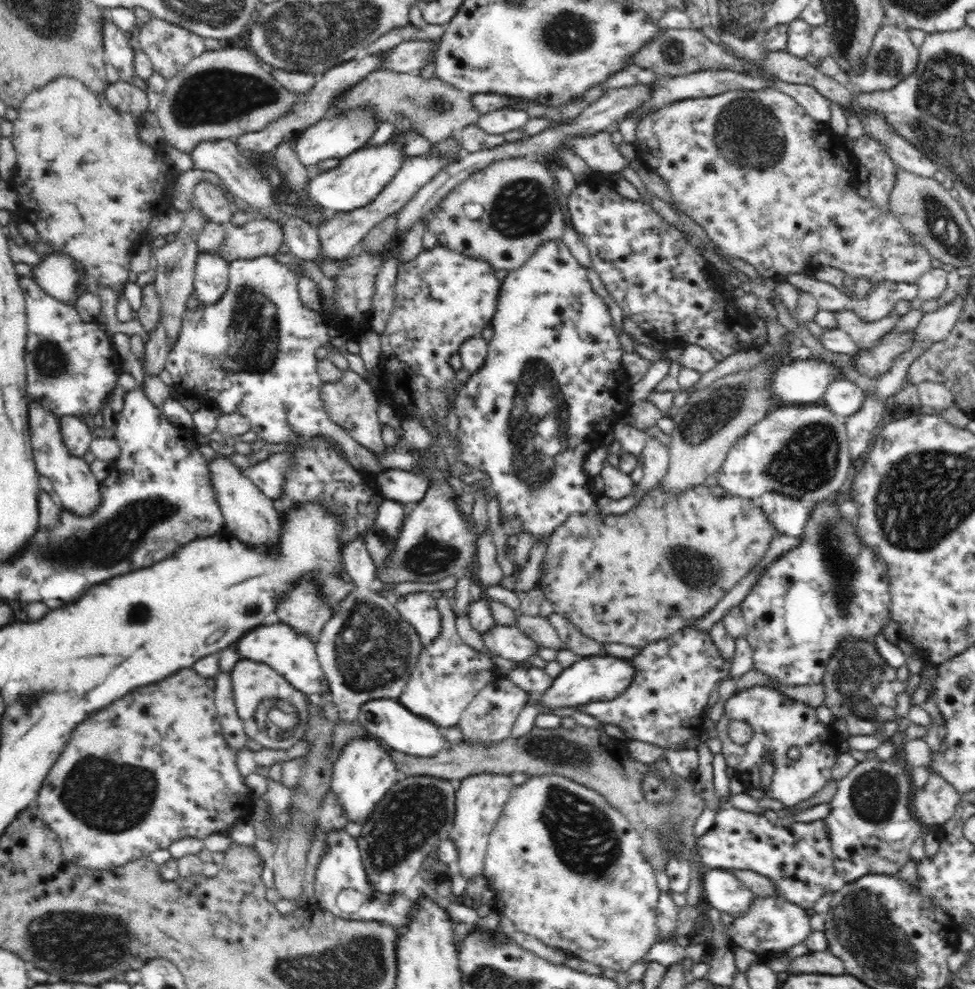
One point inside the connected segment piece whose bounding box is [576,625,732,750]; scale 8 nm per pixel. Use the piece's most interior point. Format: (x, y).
(665, 705)

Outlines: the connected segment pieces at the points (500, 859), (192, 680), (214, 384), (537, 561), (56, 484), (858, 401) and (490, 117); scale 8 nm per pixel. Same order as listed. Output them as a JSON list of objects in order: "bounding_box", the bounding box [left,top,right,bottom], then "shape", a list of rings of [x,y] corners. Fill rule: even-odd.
[{"bounding_box":[483,774,660,972],"shape":[[[540,774],[540,776],[530,776],[527,778],[527,781],[522,784],[522,786],[515,787],[510,794],[510,799],[508,802],[505,802],[504,810],[500,814],[500,818],[496,821],[496,824],[491,832],[491,836],[488,840],[488,846],[486,848],[485,860],[484,860],[484,870],[483,876],[488,879],[490,889],[492,890],[493,897],[493,906],[498,910],[500,914],[504,914],[506,918],[512,920],[514,927],[517,932],[523,932],[530,934],[530,936],[536,936],[538,940],[542,940],[546,946],[552,946],[552,948],[559,948],[560,950],[565,951],[569,956],[574,954],[574,957],[580,961],[592,962],[592,964],[597,964],[601,968],[610,968],[610,970],[616,970],[616,972],[627,972],[628,968],[638,961],[642,961],[642,958],[648,954],[648,950],[656,944],[656,941],[659,940],[659,929],[657,926],[657,914],[656,914],[656,902],[660,898],[660,889],[658,889],[658,882],[656,881],[656,874],[653,866],[645,860],[645,856],[642,854],[641,846],[642,839],[638,834],[638,831],[632,826],[632,823],[619,811],[616,810],[613,806],[610,806],[606,799],[604,799],[596,791],[586,788],[583,785],[580,785],[574,780],[570,780],[564,776],[558,774]]]},{"bounding_box":[35,668,254,870],"shape":[[[194,668],[180,669],[179,672],[161,682],[136,688],[118,701],[114,701],[112,706],[105,706],[102,710],[90,714],[84,722],[74,728],[70,740],[62,749],[50,772],[45,775],[44,785],[35,803],[39,810],[39,816],[45,825],[55,832],[55,838],[58,838],[62,854],[67,860],[84,869],[108,870],[122,866],[126,862],[149,856],[155,850],[168,849],[174,840],[180,840],[180,838],[203,840],[210,834],[229,835],[236,820],[247,818],[244,804],[247,803],[250,806],[254,800],[253,794],[248,791],[245,779],[238,771],[236,749],[232,749],[222,735],[214,699],[215,693],[206,686],[205,678],[200,677]]]},{"bounding_box":[165,256,386,476],"shape":[[[258,256],[258,258],[238,258],[238,260],[232,260],[228,263],[229,266],[229,282],[224,296],[218,300],[219,302],[214,305],[202,305],[202,303],[195,309],[189,310],[183,317],[182,330],[180,330],[180,336],[178,340],[174,342],[171,349],[168,352],[168,360],[166,360],[165,369],[171,374],[173,382],[174,392],[184,393],[187,395],[198,396],[204,403],[217,406],[223,414],[232,414],[237,412],[242,416],[245,416],[250,421],[250,428],[252,432],[257,434],[257,438],[265,440],[269,444],[288,443],[295,440],[296,437],[313,437],[316,435],[330,436],[332,441],[337,442],[345,455],[347,460],[354,467],[366,474],[374,473],[376,476],[386,470],[382,467],[380,459],[375,456],[368,448],[361,446],[360,443],[356,442],[349,434],[346,429],[338,426],[332,419],[329,418],[326,409],[324,408],[322,399],[320,398],[319,392],[321,386],[325,383],[318,374],[317,364],[318,359],[316,358],[316,350],[330,340],[328,337],[328,326],[325,324],[325,316],[322,313],[314,312],[307,308],[300,300],[298,295],[297,284],[300,276],[294,271],[290,265],[284,265],[279,261],[276,261],[273,256]]]},{"bounding_box":[497,538,545,591],"shape":[[[536,538],[536,541],[533,542],[530,554],[528,554],[528,560],[526,560],[526,564],[522,566],[517,577],[513,574],[510,576],[503,576],[497,583],[511,591],[529,591],[530,589],[535,588],[535,583],[538,578],[540,578],[540,568],[545,550],[545,538]]]},{"bounding_box":[28,400,100,516],"shape":[[[31,400],[28,404],[28,426],[30,427],[30,443],[32,443],[36,470],[42,476],[50,479],[53,491],[58,494],[62,507],[78,516],[90,516],[100,500],[100,481],[90,470],[90,465],[82,459],[68,453],[63,445],[59,417],[44,408],[37,400]]]},{"bounding_box":[821,379,866,417],"shape":[[[846,379],[831,382],[824,391],[821,405],[843,417],[854,414],[863,405],[866,394],[855,383]]]},{"bounding_box":[477,108,528,134],"shape":[[[500,108],[480,115],[477,126],[488,134],[504,134],[522,129],[528,120],[528,114],[522,109]]]}]

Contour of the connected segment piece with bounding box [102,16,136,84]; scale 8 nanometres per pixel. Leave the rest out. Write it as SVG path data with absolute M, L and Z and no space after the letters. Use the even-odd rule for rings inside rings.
M107 16L102 20L104 58L119 72L119 80L133 84L134 50L128 45L128 34L122 32Z

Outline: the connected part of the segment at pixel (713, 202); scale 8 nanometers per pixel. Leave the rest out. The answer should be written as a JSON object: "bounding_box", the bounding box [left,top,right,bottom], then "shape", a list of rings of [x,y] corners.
{"bounding_box":[634,88,933,286],"shape":[[[776,88],[728,90],[714,96],[677,100],[643,117],[637,124],[636,136],[634,146],[638,151],[638,159],[646,165],[647,169],[654,171],[664,180],[669,194],[680,211],[702,226],[708,238],[720,248],[722,254],[730,258],[742,258],[748,264],[752,264],[763,277],[782,282],[784,277],[792,273],[805,272],[812,275],[823,266],[832,266],[852,278],[859,279],[865,276],[871,280],[873,286],[883,280],[914,284],[921,274],[932,268],[930,263],[933,258],[929,252],[903,228],[902,223],[892,215],[892,212],[880,211],[876,205],[872,204],[870,198],[863,199],[859,196],[858,190],[854,190],[855,184],[856,188],[860,185],[858,164],[854,153],[845,145],[846,136],[839,136],[834,133],[829,124],[822,125],[814,120],[803,106],[785,92]]]}

